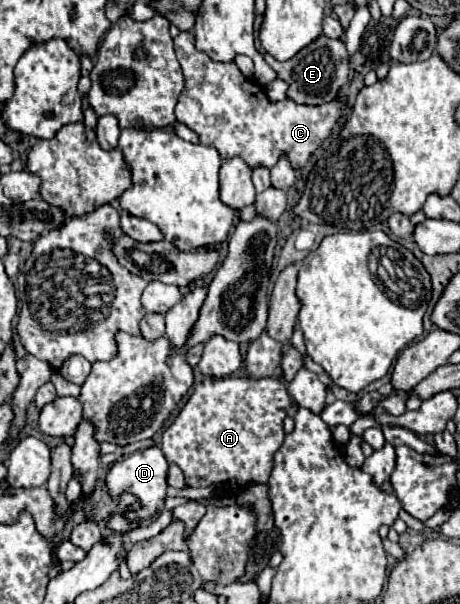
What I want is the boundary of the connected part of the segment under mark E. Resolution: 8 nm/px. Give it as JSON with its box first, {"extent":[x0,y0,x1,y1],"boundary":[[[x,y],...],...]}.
{"extent":[264,35,350,105],"boundary":[[[320,35],[318,39],[314,39],[314,43],[306,45],[302,51],[298,51],[298,55],[294,55],[284,63],[276,61],[268,53],[264,53],[264,61],[278,73],[280,79],[288,81],[290,85],[288,97],[294,99],[296,103],[308,103],[308,105],[322,105],[332,101],[340,93],[350,73],[346,45],[342,43],[342,39],[330,39],[326,35]]]}

